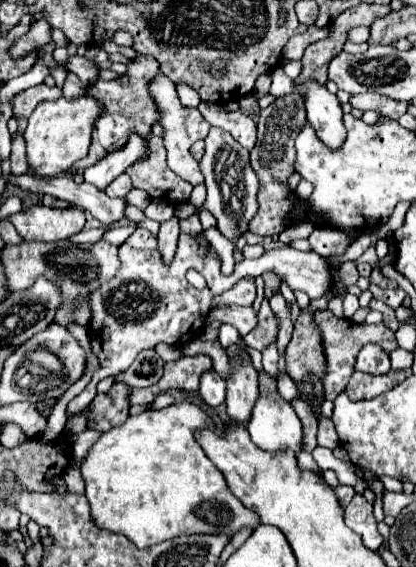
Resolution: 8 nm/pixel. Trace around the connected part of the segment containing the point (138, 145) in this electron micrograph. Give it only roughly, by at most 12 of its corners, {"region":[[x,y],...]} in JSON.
{"region":[[131,135],[119,151],[85,169],[99,191],[145,153],[145,139]]}

